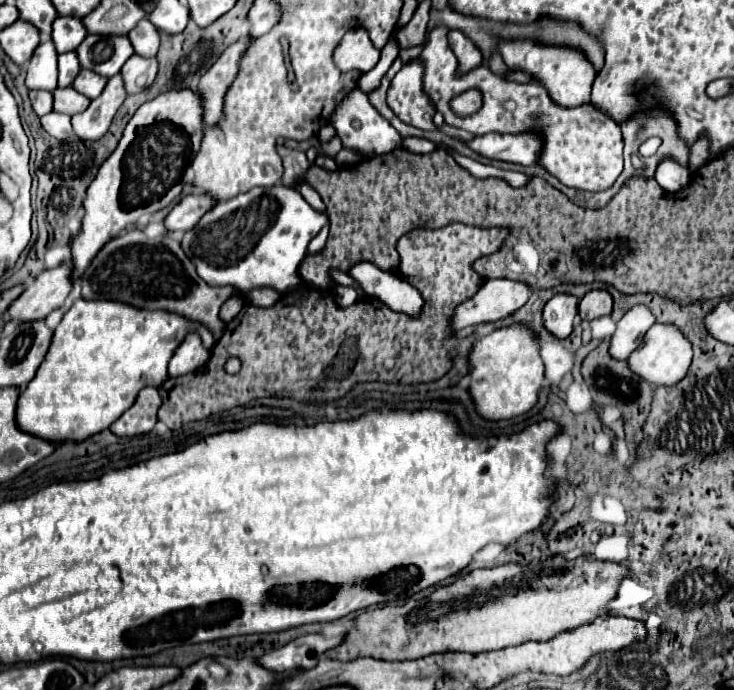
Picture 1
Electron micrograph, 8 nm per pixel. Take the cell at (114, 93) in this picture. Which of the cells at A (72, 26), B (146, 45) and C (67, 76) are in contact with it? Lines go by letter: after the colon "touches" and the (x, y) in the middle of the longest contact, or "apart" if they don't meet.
A: apart
B: apart
C: apart

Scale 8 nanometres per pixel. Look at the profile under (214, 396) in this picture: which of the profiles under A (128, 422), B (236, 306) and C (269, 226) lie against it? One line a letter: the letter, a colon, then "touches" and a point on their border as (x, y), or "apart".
A: touches (161, 403)
B: touches (237, 313)
C: touches (292, 291)

